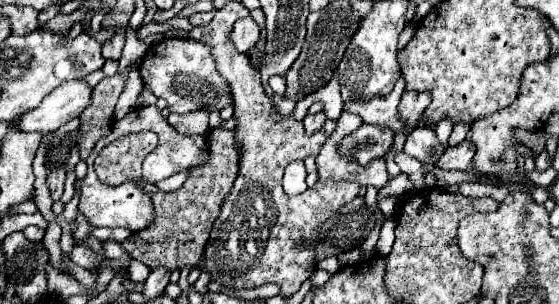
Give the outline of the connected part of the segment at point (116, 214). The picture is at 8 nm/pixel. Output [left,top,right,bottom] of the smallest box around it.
[80,138,154,232]

